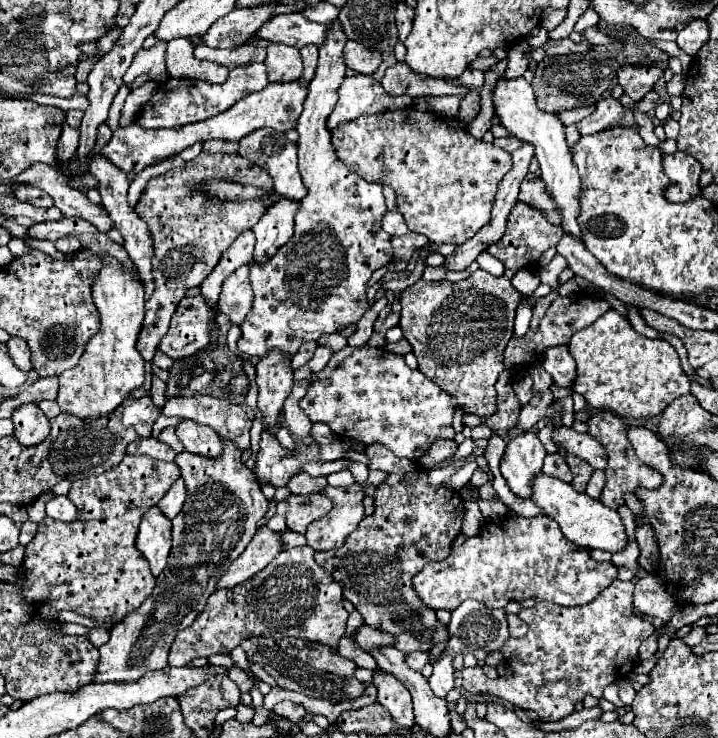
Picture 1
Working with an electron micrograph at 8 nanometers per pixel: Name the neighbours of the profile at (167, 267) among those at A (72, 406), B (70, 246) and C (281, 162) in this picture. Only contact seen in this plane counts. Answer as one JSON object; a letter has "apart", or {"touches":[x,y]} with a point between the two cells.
{"A":{"touches":[140,331]},"B":"apart","C":{"touches":[259,167]}}

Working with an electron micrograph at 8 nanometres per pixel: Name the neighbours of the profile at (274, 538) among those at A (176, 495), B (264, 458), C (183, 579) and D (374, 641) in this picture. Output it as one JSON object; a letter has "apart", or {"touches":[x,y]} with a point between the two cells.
{"A":"apart","B":"apart","C":{"touches":[235,558]},"D":"apart"}

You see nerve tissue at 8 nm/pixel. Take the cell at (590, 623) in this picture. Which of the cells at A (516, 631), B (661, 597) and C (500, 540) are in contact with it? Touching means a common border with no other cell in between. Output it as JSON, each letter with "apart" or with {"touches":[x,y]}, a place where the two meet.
{"A":{"touches":[522,622]},"B":{"touches":[632,595]},"C":{"touches":[577,605]}}

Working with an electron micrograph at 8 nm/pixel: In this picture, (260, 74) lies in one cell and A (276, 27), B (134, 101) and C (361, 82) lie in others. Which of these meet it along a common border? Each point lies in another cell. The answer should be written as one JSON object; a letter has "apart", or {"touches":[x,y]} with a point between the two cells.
{"A":"apart","B":{"touches":[149,98]},"C":"apart"}

